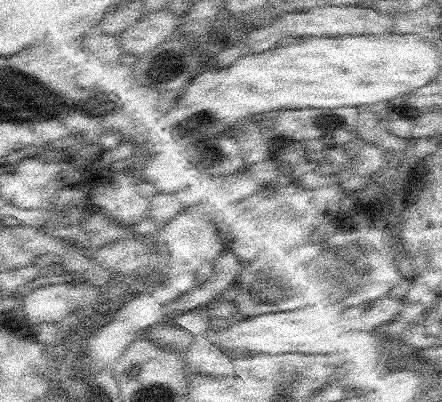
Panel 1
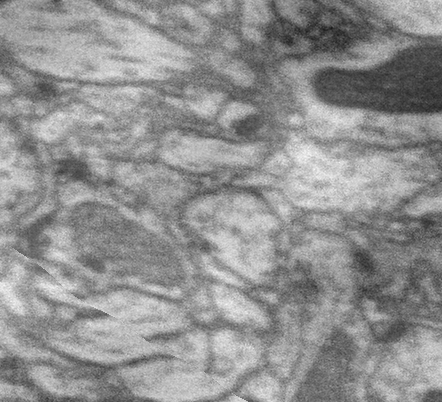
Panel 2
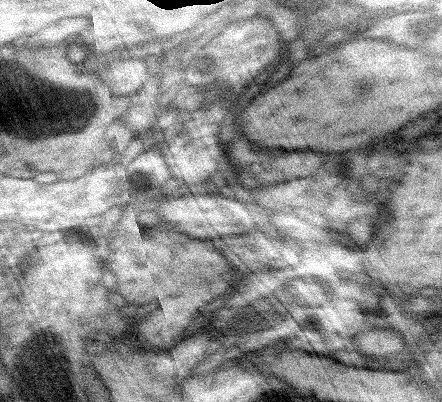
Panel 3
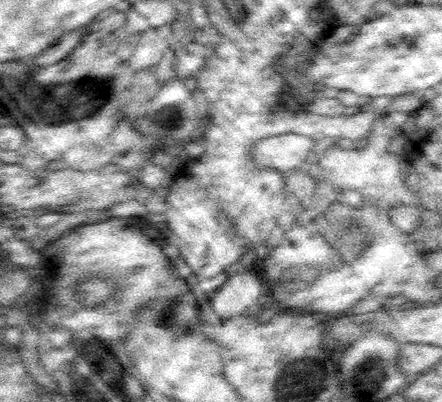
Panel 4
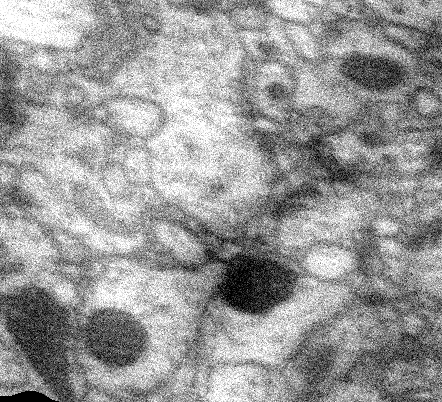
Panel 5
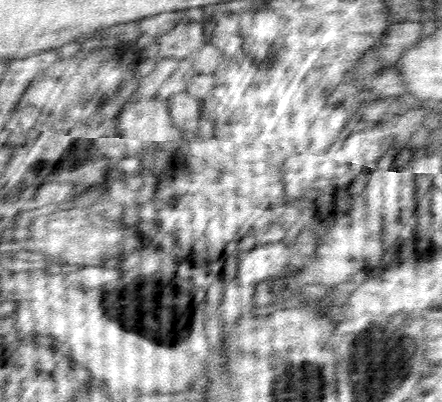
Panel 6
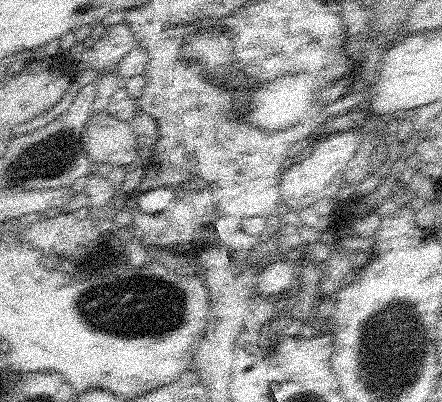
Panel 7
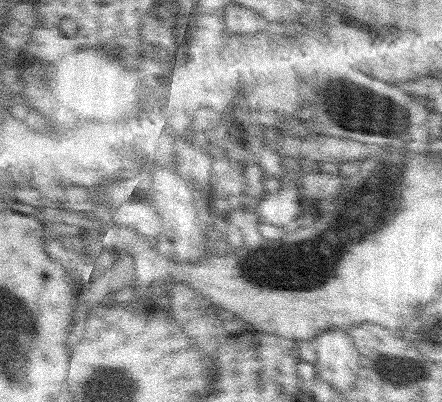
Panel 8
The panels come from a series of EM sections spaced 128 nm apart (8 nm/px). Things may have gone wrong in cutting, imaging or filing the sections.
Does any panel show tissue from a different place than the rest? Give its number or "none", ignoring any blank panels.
none

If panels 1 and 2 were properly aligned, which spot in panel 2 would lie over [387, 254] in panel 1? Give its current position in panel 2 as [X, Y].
[62, 217]

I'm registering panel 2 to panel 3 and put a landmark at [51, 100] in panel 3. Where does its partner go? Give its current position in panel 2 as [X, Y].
[365, 81]

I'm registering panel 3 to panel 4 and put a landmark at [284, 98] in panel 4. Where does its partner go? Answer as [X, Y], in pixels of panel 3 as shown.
[246, 159]

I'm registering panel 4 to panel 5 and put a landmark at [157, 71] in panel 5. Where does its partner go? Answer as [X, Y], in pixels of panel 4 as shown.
[284, 108]

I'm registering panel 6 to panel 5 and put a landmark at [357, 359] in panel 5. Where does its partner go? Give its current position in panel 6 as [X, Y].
[46, 367]

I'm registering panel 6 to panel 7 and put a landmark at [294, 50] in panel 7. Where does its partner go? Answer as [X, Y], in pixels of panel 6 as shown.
[340, 37]

